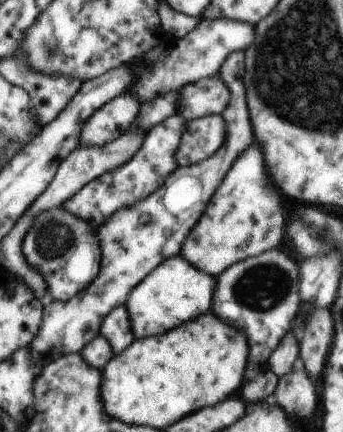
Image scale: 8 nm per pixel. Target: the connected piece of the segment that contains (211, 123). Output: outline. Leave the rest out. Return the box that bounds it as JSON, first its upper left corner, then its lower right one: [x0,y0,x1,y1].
[175,117,226,167]

